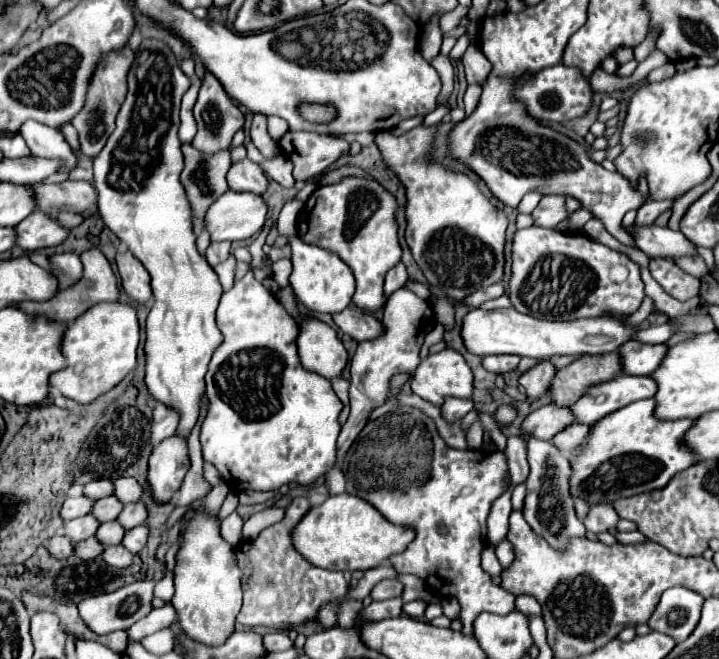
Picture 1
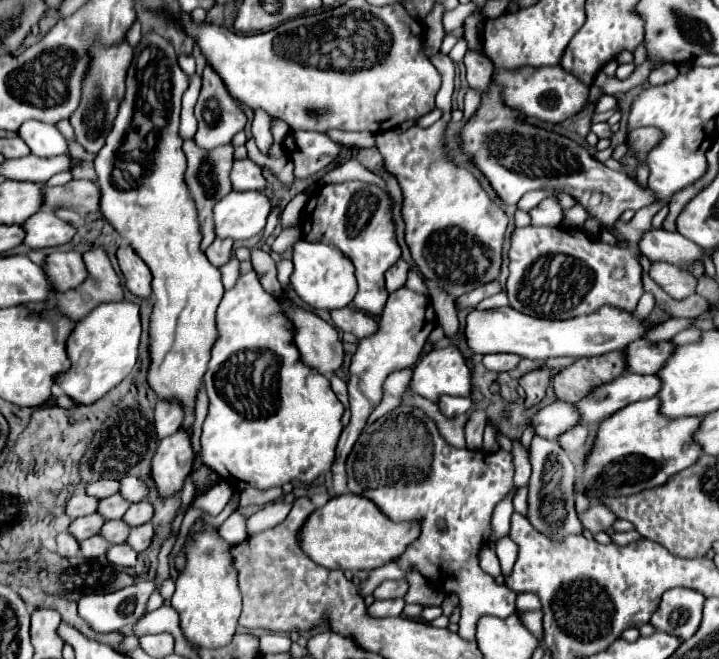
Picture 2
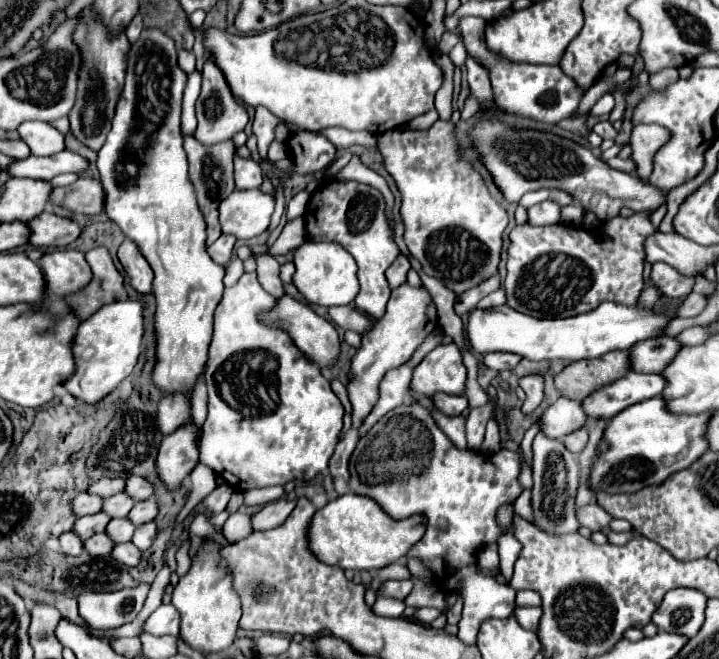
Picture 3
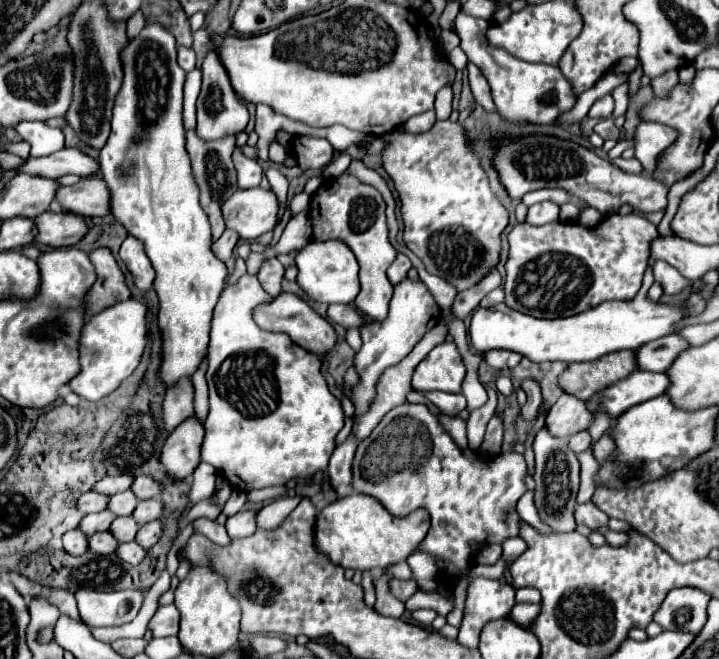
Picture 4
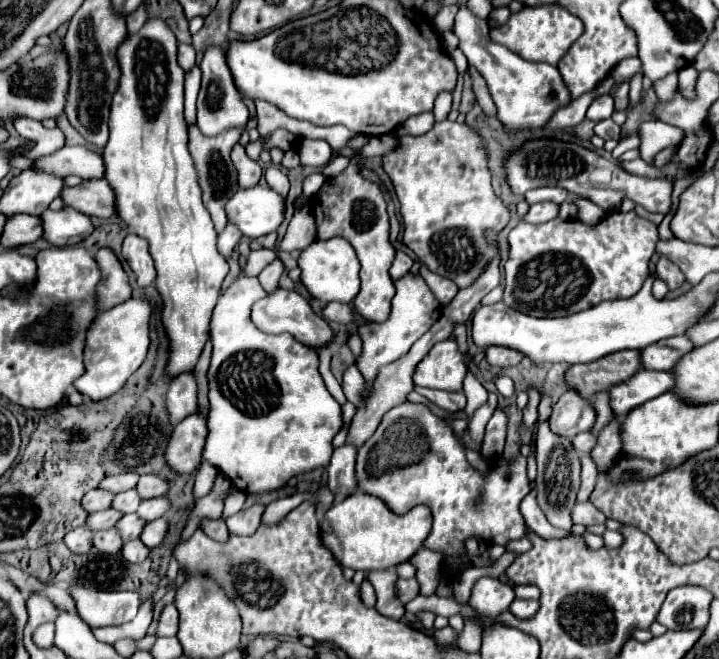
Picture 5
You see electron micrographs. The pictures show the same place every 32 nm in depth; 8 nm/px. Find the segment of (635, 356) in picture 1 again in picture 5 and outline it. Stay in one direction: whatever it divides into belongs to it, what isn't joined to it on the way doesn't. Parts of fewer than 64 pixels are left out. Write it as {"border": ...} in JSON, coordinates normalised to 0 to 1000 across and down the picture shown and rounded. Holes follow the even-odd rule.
{"border":[[[932,510],[893,528],[890,549],[898,561],[932,561],[960,528],[962,519],[954,510]]]}

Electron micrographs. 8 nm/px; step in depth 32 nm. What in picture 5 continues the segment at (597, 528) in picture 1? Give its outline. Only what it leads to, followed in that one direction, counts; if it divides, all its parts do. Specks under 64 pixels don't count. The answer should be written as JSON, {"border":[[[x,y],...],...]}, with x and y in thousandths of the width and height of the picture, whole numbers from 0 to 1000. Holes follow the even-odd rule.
{"border":[[[804,762],[796,774],[796,789],[798,795],[829,798],[829,795],[840,795],[843,783],[823,762]]]}

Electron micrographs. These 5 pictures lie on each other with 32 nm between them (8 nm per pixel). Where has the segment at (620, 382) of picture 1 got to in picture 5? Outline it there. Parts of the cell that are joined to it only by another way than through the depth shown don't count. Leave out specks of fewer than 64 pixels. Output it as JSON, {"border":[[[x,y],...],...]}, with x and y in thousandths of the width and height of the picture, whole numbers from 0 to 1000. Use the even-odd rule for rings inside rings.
{"border":[[[890,561],[876,577],[868,577],[868,583],[857,583],[854,589],[846,592],[851,628],[857,628],[857,634],[865,634],[868,625],[935,592],[935,589],[937,589],[937,568]]]}

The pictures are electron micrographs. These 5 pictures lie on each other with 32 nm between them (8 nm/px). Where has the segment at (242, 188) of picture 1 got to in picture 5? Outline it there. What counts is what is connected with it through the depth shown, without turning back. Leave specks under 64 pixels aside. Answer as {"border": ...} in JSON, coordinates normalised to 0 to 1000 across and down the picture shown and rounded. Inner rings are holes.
{"border":[[[328,219],[328,225],[323,228],[323,246],[325,246],[325,255],[331,261],[334,285],[350,285],[359,279],[359,273],[364,267],[364,255],[359,246],[353,246],[342,237],[342,231],[334,219]]]}

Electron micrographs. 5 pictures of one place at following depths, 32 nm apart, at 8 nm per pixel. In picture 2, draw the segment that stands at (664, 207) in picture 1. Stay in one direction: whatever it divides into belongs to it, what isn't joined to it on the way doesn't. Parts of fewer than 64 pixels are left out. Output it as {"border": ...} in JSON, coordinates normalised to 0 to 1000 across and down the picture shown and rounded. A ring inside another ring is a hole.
{"border":[[[910,307],[890,316],[879,337],[857,340],[857,349],[871,361],[860,373],[846,373],[815,355],[812,349],[784,346],[718,346],[709,373],[709,419],[704,428],[704,446],[709,464],[726,476],[757,486],[793,486],[832,473],[837,464],[854,464],[860,470],[882,473],[896,437],[893,404],[885,395],[890,352],[907,346],[907,331],[926,313],[926,307]],[[865,404],[871,410],[865,425],[851,422],[851,410]]]}

